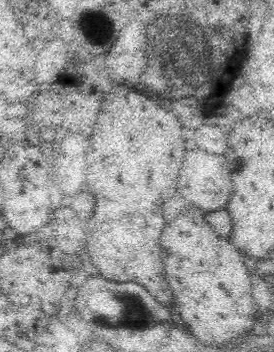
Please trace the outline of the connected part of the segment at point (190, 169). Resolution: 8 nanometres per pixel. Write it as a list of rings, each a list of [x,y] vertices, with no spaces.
[[[200,149],[186,153],[180,171],[178,191],[184,199],[188,199],[192,205],[204,211],[219,209],[220,205],[224,208],[232,195],[232,181],[230,177],[226,177],[224,185],[214,185],[214,155],[210,165],[206,167],[202,165],[204,157],[206,153]]]

